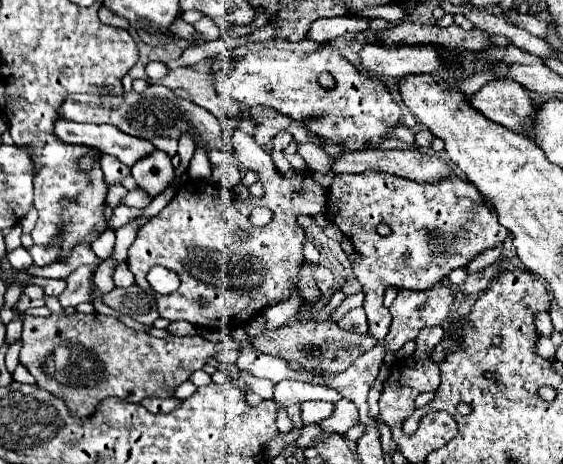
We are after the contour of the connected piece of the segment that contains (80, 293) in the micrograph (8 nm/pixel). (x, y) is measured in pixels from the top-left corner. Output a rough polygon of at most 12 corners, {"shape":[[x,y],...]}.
{"shape":[[92,266],[74,270],[68,288],[58,296],[60,304],[88,302]]}

